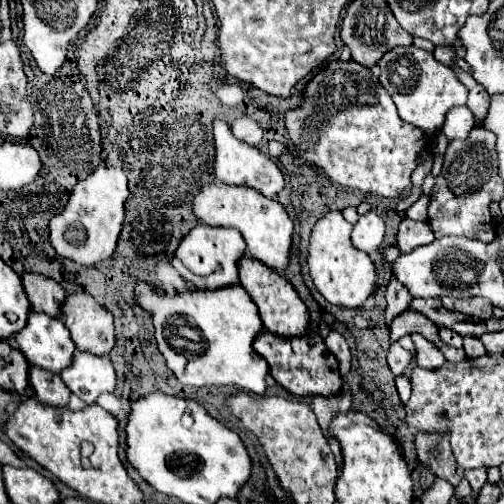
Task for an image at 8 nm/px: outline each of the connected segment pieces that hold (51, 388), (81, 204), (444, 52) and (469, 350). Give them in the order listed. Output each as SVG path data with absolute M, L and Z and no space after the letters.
M31 366L29 384L31 384L39 402L43 402L47 406L59 406L59 408L69 404L71 392L69 392L69 388L65 386L65 382L61 380L59 374Z
M99 166L85 180L77 182L71 190L67 208L49 222L49 240L59 256L77 264L95 266L109 260L117 248L119 232L125 220L125 200L129 196L127 176L121 168Z
M435 46L435 58L447 66L455 66L455 48L453 46Z
M465 336L463 338L465 342L463 342L463 350L465 350L465 354L467 356L471 356L471 358L477 358L477 356L483 356L485 354L485 346L481 344L481 340L479 338L475 338L475 336Z

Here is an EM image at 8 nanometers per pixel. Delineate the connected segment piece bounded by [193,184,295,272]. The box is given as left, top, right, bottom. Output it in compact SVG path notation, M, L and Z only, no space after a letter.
M205 184L193 200L195 216L207 224L217 228L237 228L245 242L247 252L261 260L265 266L281 272L289 264L291 244L293 244L293 230L295 224L289 218L287 210L277 202L261 196L257 190L247 186L227 186L227 184Z

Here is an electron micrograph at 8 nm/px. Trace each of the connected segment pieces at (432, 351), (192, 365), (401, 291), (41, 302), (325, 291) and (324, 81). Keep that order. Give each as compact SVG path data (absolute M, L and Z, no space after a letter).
M411 334L413 344L417 348L417 356L415 362L421 368L441 368L441 364L445 362L445 356L441 350L437 350L429 340L425 340L421 334Z
M139 282L135 290L139 306L153 314L155 340L167 360L167 366L181 384L237 386L249 394L265 394L269 364L253 348L263 324L257 306L241 284L221 290L195 290L177 296L159 296L143 282Z
M393 276L391 280L389 280L389 284L387 284L387 294L385 294L385 298L387 298L387 310L385 310L385 314L387 314L387 324L397 316L397 314L401 314L403 310L407 310L409 308L409 304L413 302L413 296L409 296L409 292L405 292L405 286Z
M25 274L23 276L23 288L27 298L31 300L33 312L43 312L53 318L61 318L61 306L67 300L65 290L55 282L41 274Z
M339 210L325 214L313 226L307 264L311 270L313 284L317 286L317 290L323 294L327 302L335 306L345 306L345 308L361 308L363 302L375 290L375 264L367 252L353 248L351 230L353 230L353 224L349 224Z
M349 60L327 62L305 86L303 104L295 110L285 112L285 128L295 146L295 152L307 162L323 168L327 176L347 188L357 188L363 192L379 194L385 198L397 198L405 188L411 186L411 174L417 166L419 154L433 142L433 136L405 124L395 110L391 96L381 88L379 78L365 66Z

